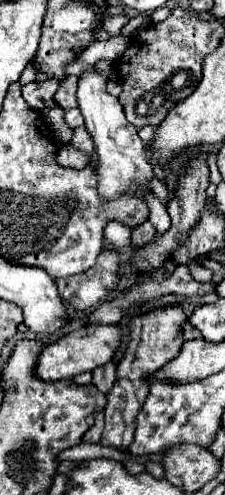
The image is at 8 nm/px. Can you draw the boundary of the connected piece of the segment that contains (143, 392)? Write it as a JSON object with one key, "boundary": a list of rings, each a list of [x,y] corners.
{"boundary":[[[180,306],[176,308],[164,308],[164,310],[154,310],[150,314],[144,314],[144,316],[138,316],[138,318],[132,318],[130,320],[130,330],[132,330],[132,340],[128,344],[128,350],[126,350],[126,356],[118,362],[118,382],[128,382],[132,388],[126,390],[126,396],[120,396],[116,394],[114,390],[108,394],[108,404],[104,408],[104,420],[106,420],[106,426],[104,426],[104,434],[102,434],[102,444],[106,442],[106,432],[114,428],[114,422],[112,422],[112,414],[114,410],[118,408],[122,414],[126,412],[128,408],[128,398],[130,396],[136,396],[136,402],[142,406],[142,402],[146,400],[148,396],[148,388],[146,382],[142,382],[142,378],[146,378],[146,374],[154,374],[154,370],[160,370],[166,362],[170,362],[170,358],[176,358],[182,344],[184,344],[184,336],[182,336],[182,328],[184,324],[188,322],[186,314],[182,312]]]}

